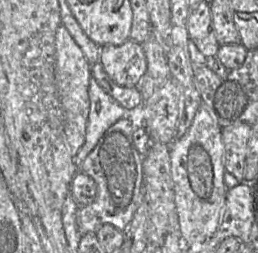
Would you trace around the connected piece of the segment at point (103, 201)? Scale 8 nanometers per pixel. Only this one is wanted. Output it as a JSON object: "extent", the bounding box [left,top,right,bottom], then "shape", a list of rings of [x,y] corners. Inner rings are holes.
{"extent":[78,103,144,234],"shape":[[[142,103],[139,110],[127,110],[132,116],[124,117],[110,126],[87,155],[80,171],[90,176],[97,185],[95,200],[79,208],[78,226],[81,234],[95,234],[105,224],[123,231],[144,200],[143,156],[133,143],[133,133],[142,124]]]}

